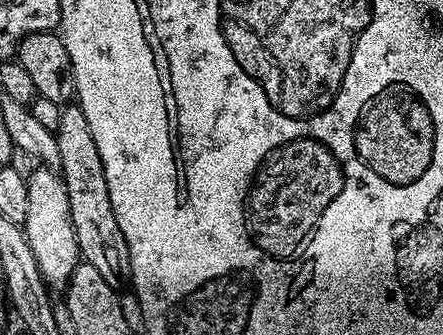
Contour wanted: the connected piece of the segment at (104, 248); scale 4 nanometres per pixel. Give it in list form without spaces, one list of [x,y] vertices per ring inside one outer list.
[[[78,103],[62,106],[61,123],[53,130],[59,152],[58,172],[69,195],[69,215],[77,239],[79,256],[86,264],[97,267],[101,279],[116,291],[123,291],[131,283],[131,256],[129,243],[121,235],[117,215],[113,215],[113,203],[109,203],[109,183],[105,183],[105,167],[93,143],[93,131],[89,131],[89,119],[85,119]]]

